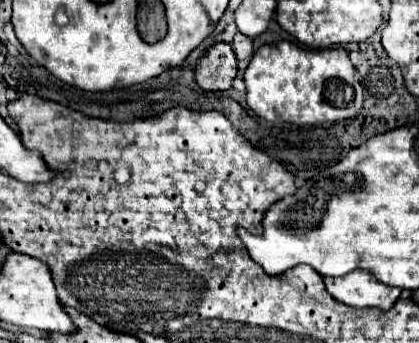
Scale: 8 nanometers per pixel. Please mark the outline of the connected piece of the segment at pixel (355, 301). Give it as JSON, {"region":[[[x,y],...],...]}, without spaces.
{"region":[[[353,270],[351,274],[347,274],[343,278],[327,276],[323,280],[325,280],[329,294],[351,308],[377,306],[381,310],[389,310],[401,294],[401,288],[387,286],[387,284],[379,282],[367,270]]]}

